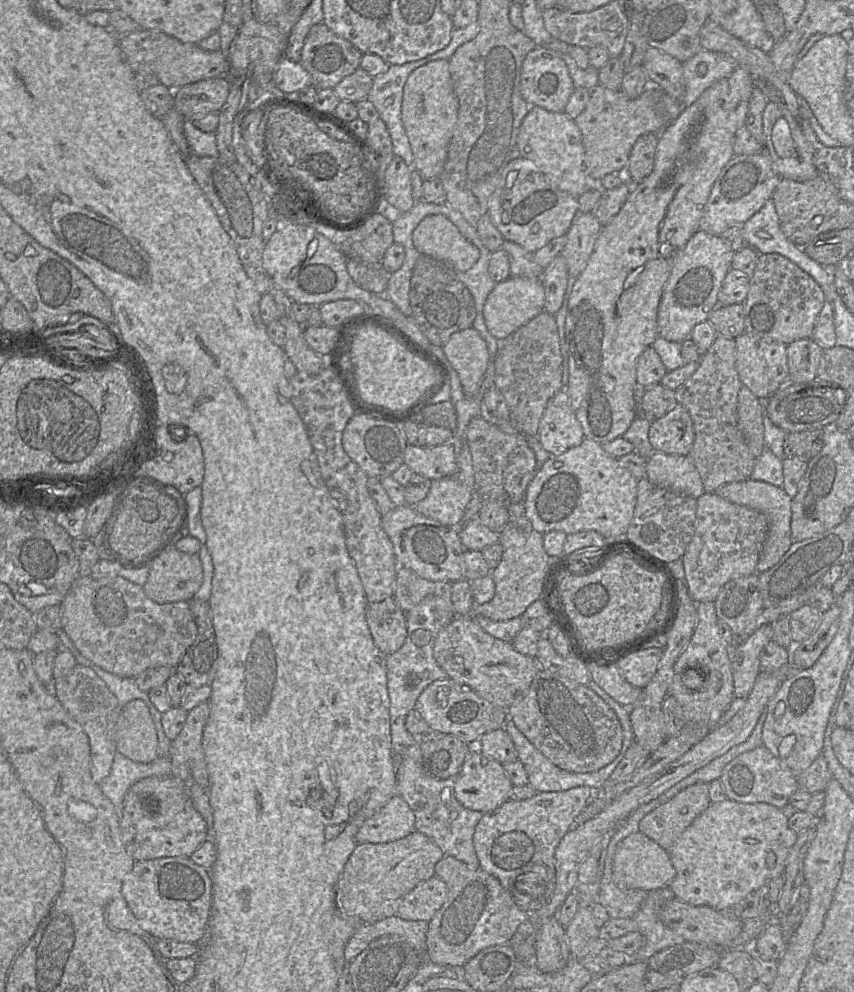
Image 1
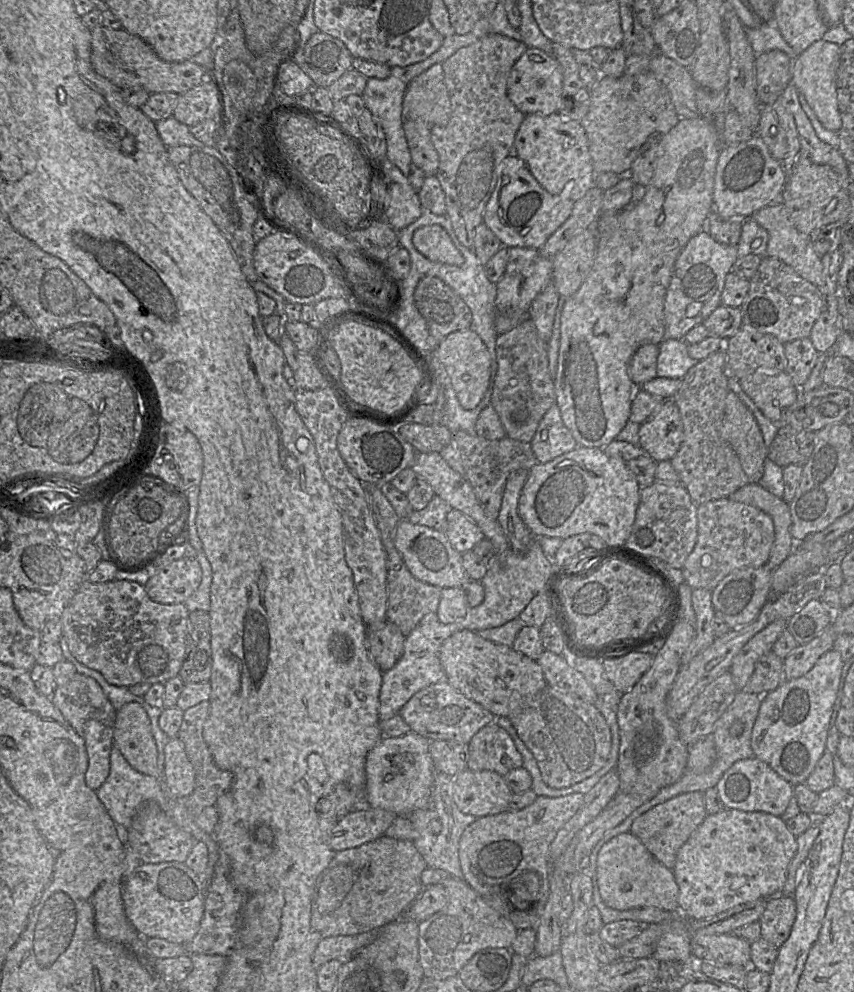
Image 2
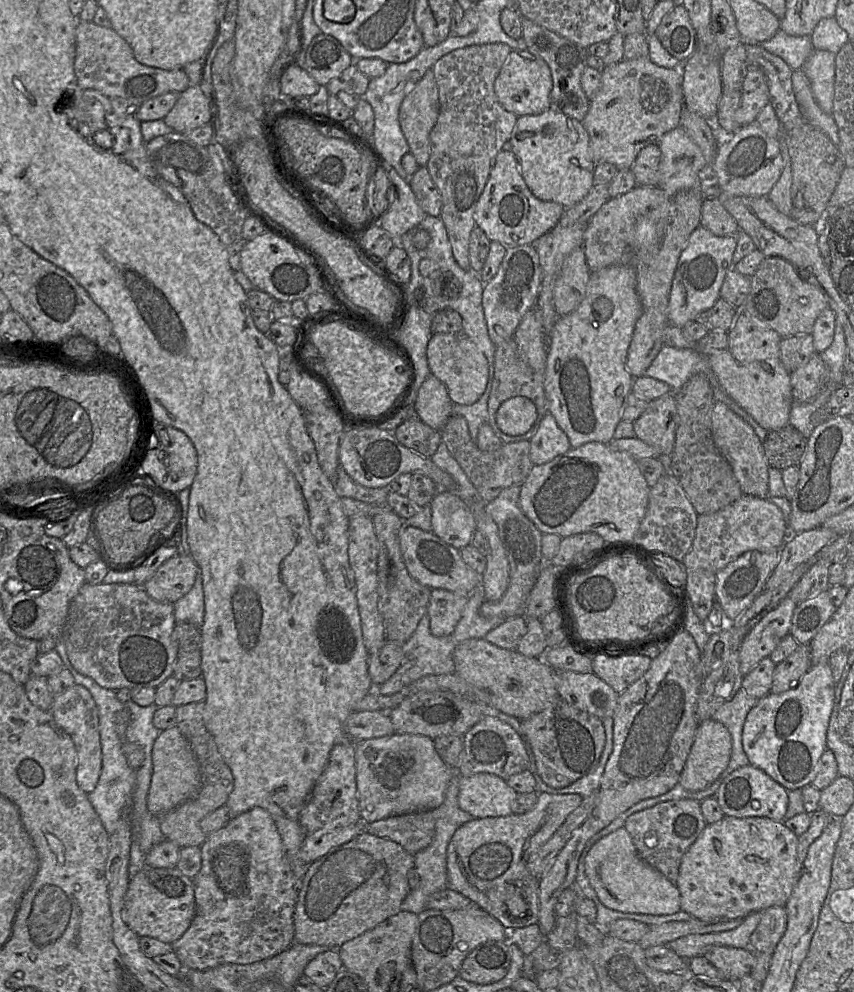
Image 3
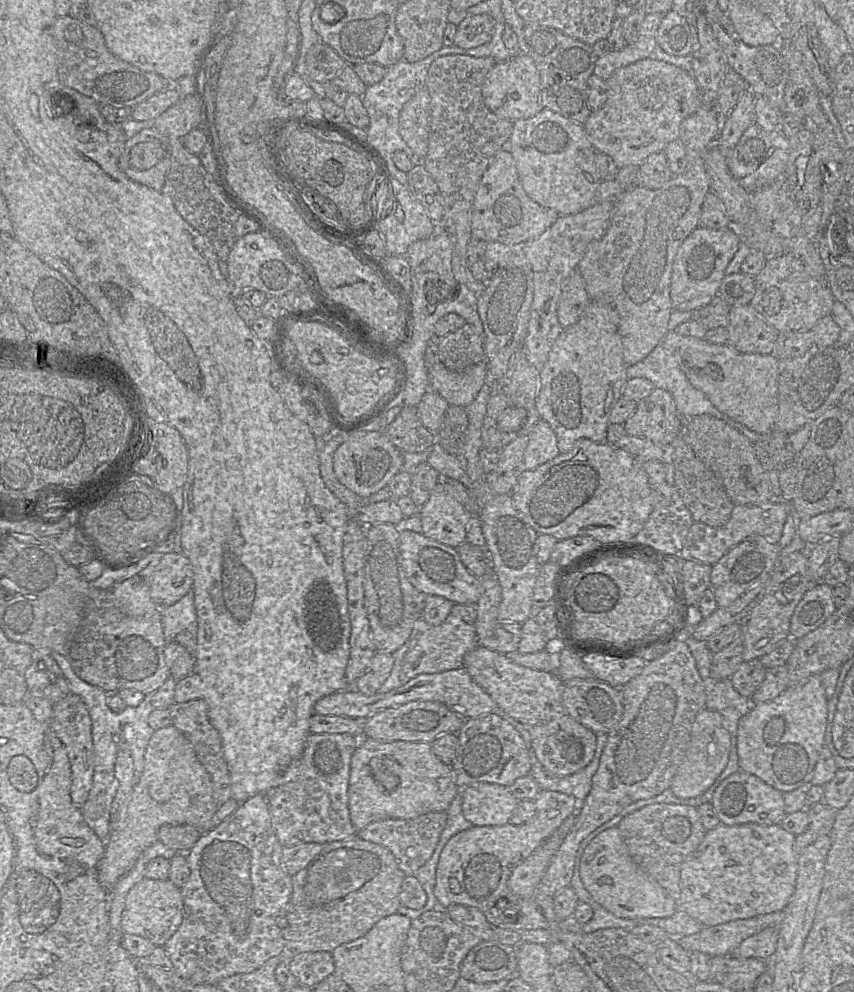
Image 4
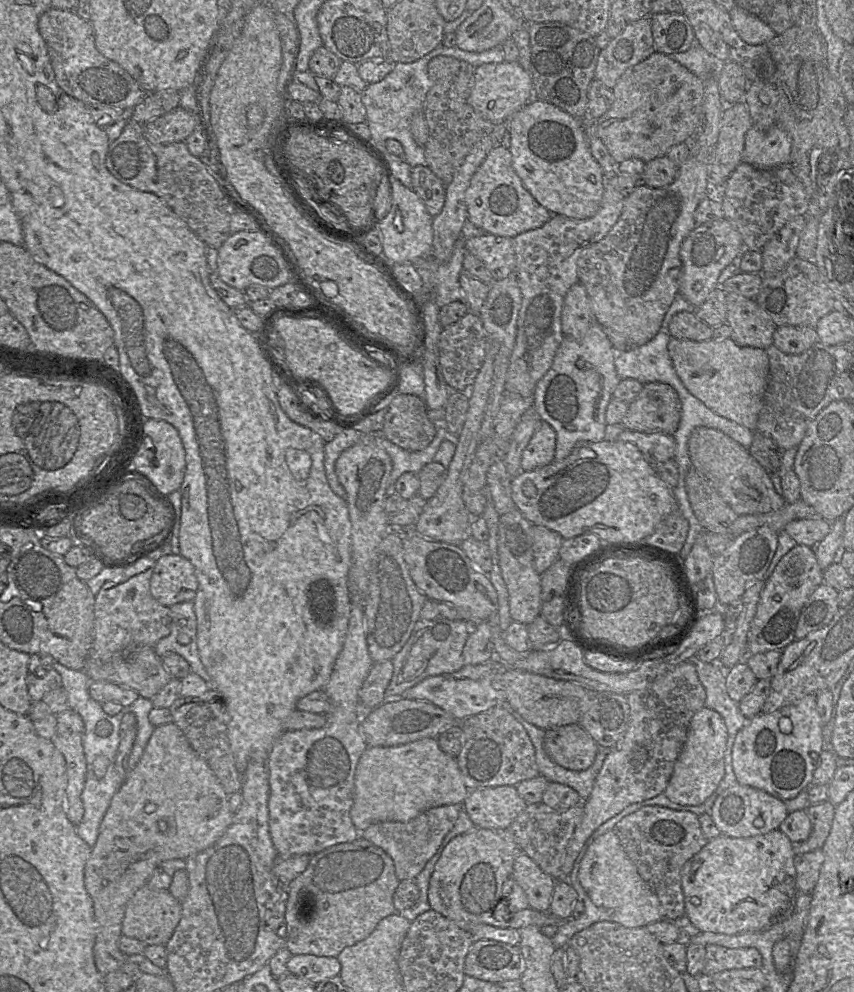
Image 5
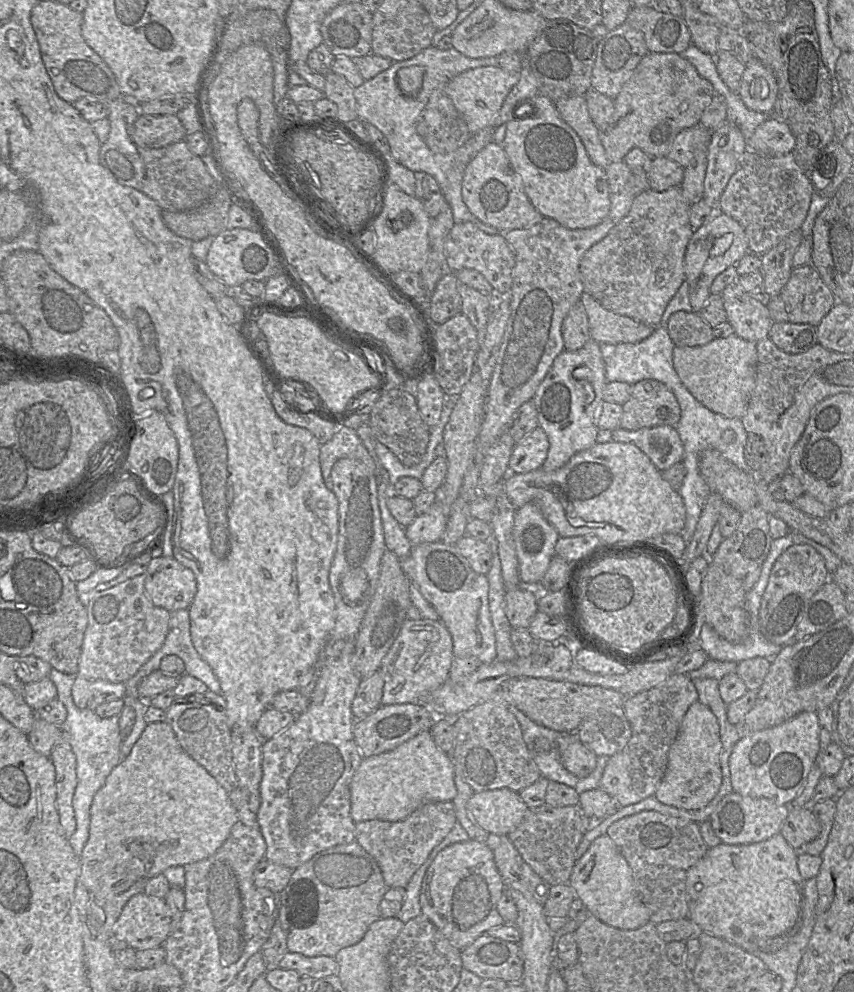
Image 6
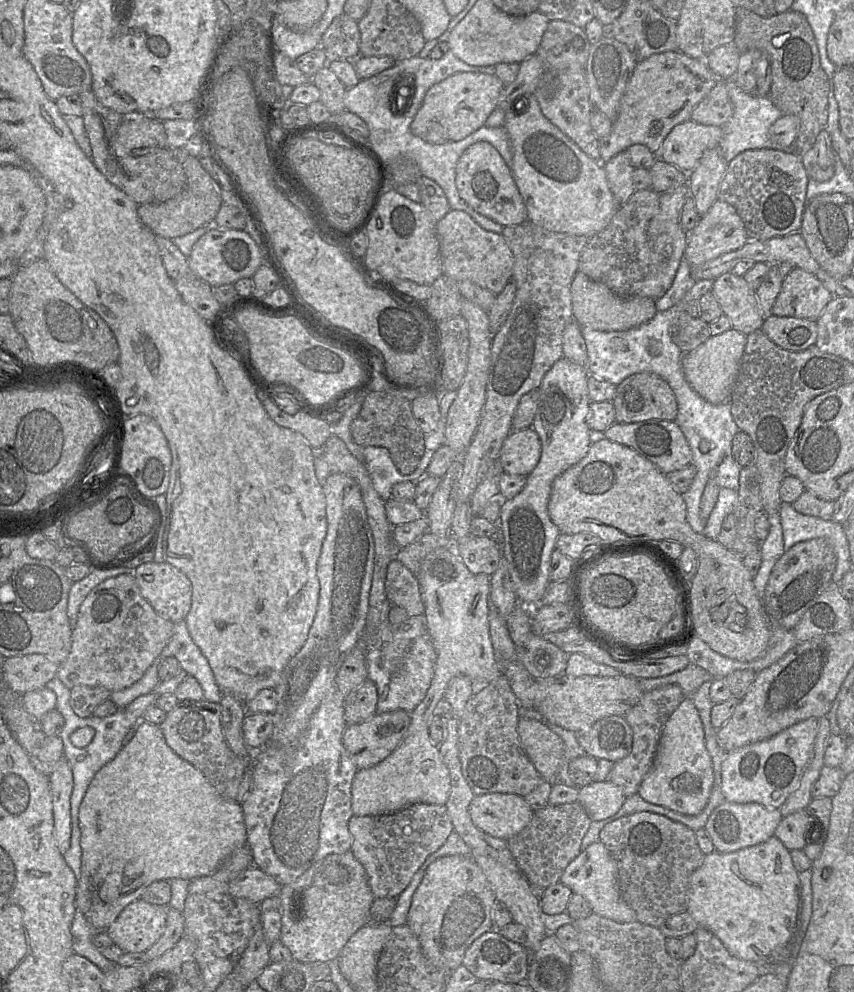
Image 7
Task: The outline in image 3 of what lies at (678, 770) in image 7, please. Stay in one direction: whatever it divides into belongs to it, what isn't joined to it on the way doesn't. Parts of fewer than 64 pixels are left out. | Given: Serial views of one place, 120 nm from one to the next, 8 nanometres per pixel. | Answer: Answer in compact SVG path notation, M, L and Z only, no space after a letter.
M712 718L700 722L679 784L692 792L708 788L727 768L731 753L728 729Z

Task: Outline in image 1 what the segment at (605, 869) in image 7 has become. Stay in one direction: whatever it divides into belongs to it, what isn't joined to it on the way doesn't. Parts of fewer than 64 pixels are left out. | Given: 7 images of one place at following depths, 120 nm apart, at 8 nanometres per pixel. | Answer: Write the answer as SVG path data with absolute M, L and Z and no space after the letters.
M641 831L634 832L619 842L613 858L612 878L620 889L651 891L669 887L676 876L669 852Z

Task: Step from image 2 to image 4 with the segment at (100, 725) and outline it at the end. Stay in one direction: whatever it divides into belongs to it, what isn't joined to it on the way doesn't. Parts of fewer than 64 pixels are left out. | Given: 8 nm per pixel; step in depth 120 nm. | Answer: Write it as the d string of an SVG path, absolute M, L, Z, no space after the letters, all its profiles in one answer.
M69 693L63 700L53 704L50 725L68 754L71 768L71 800L77 807L82 807L91 789L94 774L91 718L83 700L78 695Z

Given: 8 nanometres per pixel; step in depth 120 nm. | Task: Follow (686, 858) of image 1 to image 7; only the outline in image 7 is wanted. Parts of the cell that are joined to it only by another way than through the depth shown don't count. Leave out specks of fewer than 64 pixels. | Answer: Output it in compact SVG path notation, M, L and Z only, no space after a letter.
M772 836L767 841L758 845L750 846L731 853L720 853L714 850L711 854L704 857L700 866L693 872L690 877L688 888L688 908L687 911L694 920L703 927L713 933L724 944L727 950L735 957L755 963L762 971L770 967L790 960L794 954L798 943L803 938L801 928L801 883L799 873L796 871L790 851L776 837Z

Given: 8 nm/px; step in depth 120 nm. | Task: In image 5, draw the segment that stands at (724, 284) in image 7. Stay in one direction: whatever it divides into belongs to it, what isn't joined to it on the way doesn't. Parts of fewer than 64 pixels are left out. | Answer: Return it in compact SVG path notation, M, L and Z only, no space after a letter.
M736 293L725 294L726 323L731 328L730 338L739 346L766 349L773 345L773 332L776 328L753 298L746 298Z

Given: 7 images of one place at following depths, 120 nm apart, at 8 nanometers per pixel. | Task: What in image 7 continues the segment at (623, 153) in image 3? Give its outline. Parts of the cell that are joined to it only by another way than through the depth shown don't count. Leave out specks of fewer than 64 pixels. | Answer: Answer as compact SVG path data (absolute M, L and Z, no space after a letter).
M678 49L655 53L638 62L621 98L611 132L600 139L600 161L604 164L634 144L645 145L657 153L673 127L691 118L694 108L718 80L705 59L693 58Z

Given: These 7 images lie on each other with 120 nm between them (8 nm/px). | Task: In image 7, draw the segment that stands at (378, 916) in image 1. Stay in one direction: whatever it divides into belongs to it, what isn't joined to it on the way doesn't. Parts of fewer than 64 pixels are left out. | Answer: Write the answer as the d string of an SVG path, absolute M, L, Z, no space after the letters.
M351 850L320 859L293 882L281 885L277 895L282 907L280 941L300 962L329 963L358 929L372 923L370 909L375 897L364 867Z

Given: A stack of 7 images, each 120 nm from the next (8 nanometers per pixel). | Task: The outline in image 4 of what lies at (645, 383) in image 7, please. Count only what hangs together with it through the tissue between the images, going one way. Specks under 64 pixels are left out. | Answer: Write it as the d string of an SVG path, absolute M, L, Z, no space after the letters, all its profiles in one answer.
M655 387L647 397L637 402L637 408L624 423L624 428L628 435L667 446L680 434L683 423L672 395Z

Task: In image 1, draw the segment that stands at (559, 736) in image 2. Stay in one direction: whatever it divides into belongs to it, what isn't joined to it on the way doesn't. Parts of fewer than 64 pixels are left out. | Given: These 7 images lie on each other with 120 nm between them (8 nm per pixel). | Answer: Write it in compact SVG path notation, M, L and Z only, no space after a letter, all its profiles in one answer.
M542 669L536 675L525 696L516 700L507 712L517 728L543 755L557 767L569 772L597 771L611 763L622 749L622 726L614 710L587 685L548 670Z

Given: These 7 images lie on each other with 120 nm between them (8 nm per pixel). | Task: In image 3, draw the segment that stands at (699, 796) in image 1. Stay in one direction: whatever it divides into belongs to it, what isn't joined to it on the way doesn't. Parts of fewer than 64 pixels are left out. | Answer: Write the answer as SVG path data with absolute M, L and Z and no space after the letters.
M680 799L661 802L633 813L626 819L623 828L630 834L639 856L669 881L676 884L683 855L706 826L707 822L701 811L701 802L693 799Z

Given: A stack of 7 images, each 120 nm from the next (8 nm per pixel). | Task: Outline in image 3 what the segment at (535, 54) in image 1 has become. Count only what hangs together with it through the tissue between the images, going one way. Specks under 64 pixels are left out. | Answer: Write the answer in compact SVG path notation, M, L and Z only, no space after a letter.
M512 50L494 82L494 91L500 104L516 116L539 115L550 108L553 80L548 64L528 50Z

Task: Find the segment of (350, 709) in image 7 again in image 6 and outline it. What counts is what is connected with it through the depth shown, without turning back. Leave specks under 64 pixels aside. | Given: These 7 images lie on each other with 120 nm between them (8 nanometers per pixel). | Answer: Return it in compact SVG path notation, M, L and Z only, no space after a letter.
M379 670L362 679L351 705L356 720L367 717L382 706L383 686L384 681Z

